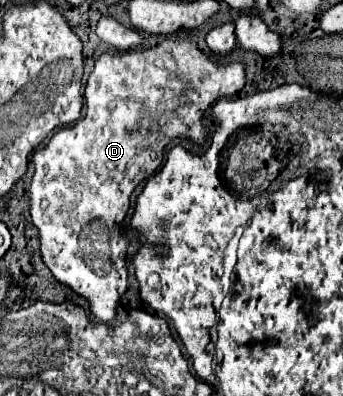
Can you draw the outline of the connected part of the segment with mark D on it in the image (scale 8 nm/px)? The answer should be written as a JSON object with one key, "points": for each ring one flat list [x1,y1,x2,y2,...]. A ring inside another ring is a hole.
{"points":[[167,38,153,48,137,46,123,54,112,54,109,46,109,52,105,53,99,60,97,56,91,60,89,56,85,58,82,51,83,67,90,64,95,66,91,76,88,76,89,80,87,78,87,84,83,83,82,77,82,87,85,87,85,97,82,89,83,107,86,106,87,114,83,120,77,120,75,124,55,132,47,146,33,154,35,172,29,188,29,210,33,224,39,228,43,262,59,282,67,284,73,288,73,292,89,300,91,312,99,320,109,322,115,316,121,294,129,286,125,268,127,238,123,232,119,232,119,226,127,216,131,192,141,180,161,166,165,146,170,140,191,138,195,142,203,142,205,128,201,126,201,118,205,110,219,98,237,94,245,86,245,70,241,64,217,64,217,60,205,56,195,44,179,38]]}

